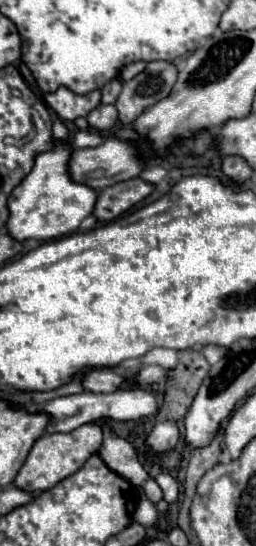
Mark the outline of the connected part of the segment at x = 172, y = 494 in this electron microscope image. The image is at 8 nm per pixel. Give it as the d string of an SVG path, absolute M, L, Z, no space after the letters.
M160 473L160 475L154 477L154 481L156 481L156 483L160 485L160 489L164 491L164 501L166 501L166 503L174 503L174 501L178 499L180 485L178 485L178 481L176 481L172 475Z

